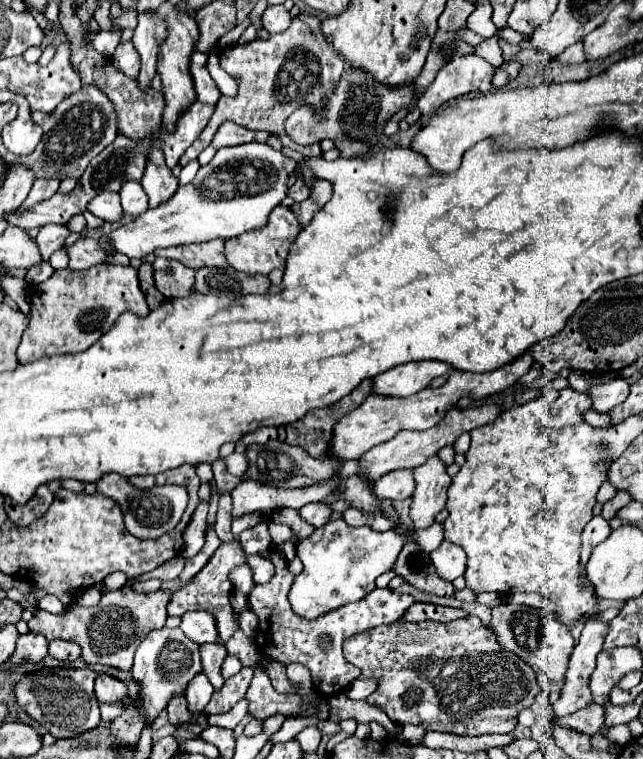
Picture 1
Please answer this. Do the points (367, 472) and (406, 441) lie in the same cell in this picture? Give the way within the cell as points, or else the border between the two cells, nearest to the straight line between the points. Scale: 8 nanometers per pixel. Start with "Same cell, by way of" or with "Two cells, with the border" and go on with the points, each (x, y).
Same cell, by way of (392, 461)

